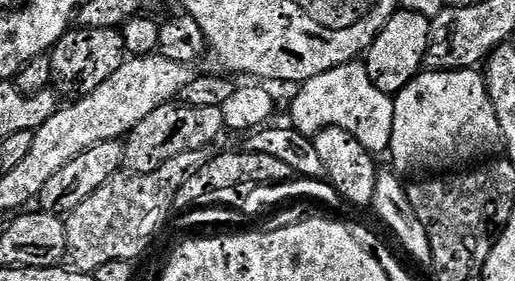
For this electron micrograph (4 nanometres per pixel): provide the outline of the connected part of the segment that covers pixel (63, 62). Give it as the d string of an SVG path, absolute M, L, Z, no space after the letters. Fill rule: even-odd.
M69 28L68 32L52 46L50 50L52 63L52 85L57 94L76 93L77 98L85 97L97 89L126 60L124 51L124 34L120 29L85 29Z

